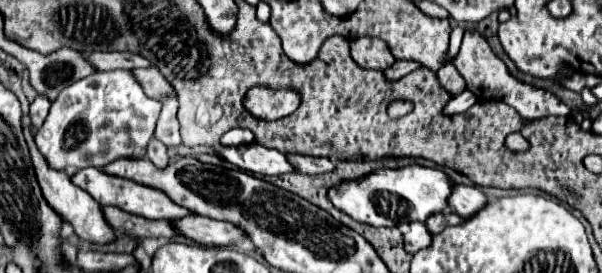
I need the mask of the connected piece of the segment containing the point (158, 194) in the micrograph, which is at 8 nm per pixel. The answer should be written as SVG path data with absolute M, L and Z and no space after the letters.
M96 167L80 169L76 175L72 175L72 181L74 181L74 185L82 187L84 191L88 191L102 207L104 205L114 205L114 207L120 207L122 211L128 211L128 213L134 213L134 215L142 215L146 219L182 219L182 217L192 215L190 209L186 209L182 205L176 205L166 193L162 193L162 191L158 191L154 187L146 187L146 185L128 181L124 177L108 175L106 171L96 169Z

